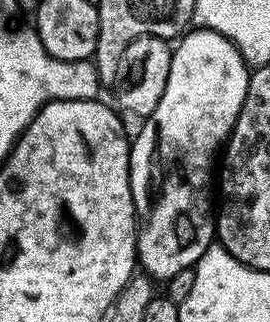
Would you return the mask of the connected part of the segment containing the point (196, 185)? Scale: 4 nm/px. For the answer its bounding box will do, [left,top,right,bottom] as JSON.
[131,28,252,280]

